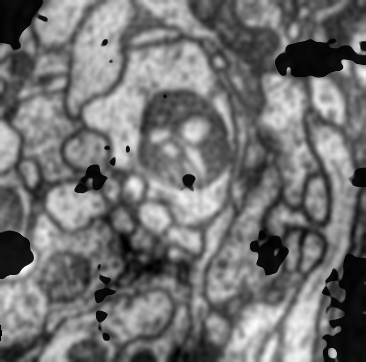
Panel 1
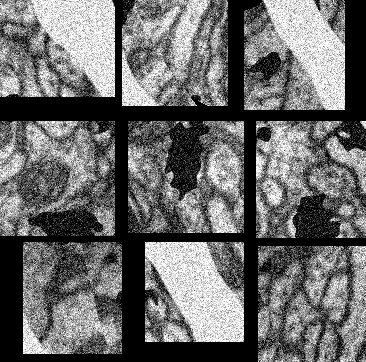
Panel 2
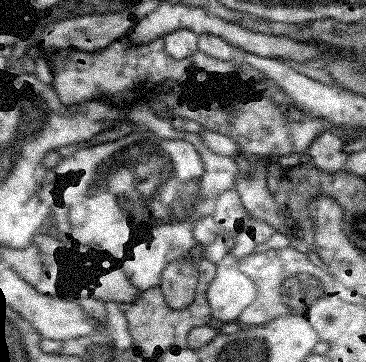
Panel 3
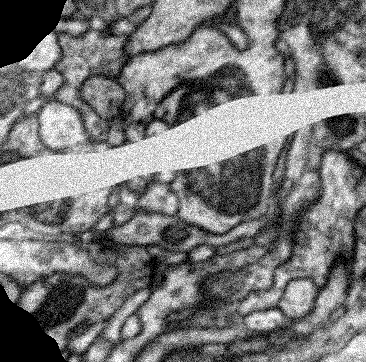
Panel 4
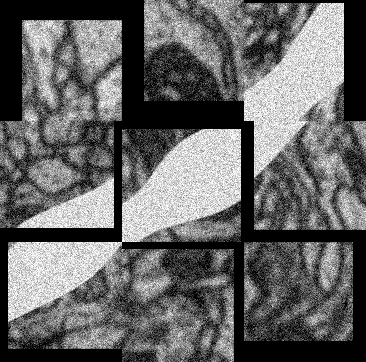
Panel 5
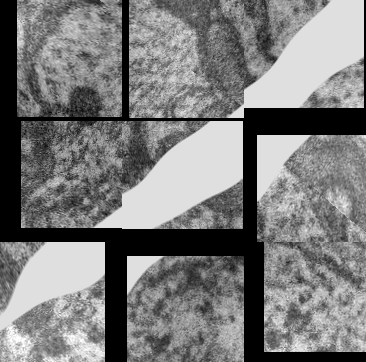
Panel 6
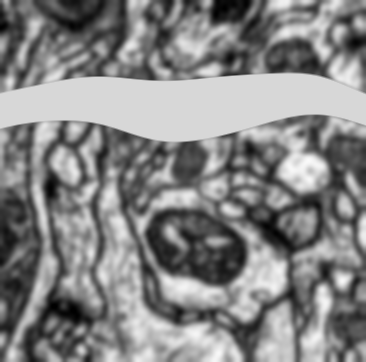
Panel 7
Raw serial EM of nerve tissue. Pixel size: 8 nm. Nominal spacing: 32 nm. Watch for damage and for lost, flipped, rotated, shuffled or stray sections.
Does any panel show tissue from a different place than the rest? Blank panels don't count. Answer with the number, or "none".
6

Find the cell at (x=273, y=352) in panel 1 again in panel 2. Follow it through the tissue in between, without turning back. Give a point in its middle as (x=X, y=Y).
(x=171, y=91)

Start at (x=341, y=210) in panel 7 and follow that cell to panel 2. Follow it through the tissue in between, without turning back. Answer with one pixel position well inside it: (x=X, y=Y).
(x=273, y=190)

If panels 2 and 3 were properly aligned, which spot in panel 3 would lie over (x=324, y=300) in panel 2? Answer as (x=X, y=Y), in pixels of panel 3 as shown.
(x=181, y=57)

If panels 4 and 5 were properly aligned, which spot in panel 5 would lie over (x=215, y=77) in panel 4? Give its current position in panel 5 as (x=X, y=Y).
(x=163, y=62)

